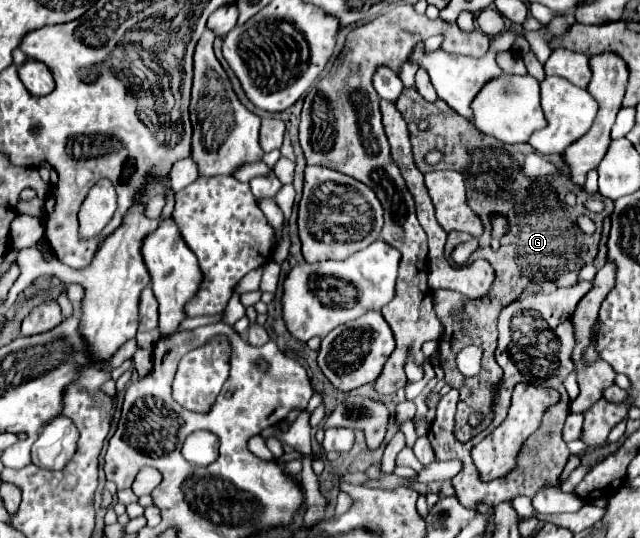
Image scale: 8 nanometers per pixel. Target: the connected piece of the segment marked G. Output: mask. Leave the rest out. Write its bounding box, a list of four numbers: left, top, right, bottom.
[395,87,611,443]

